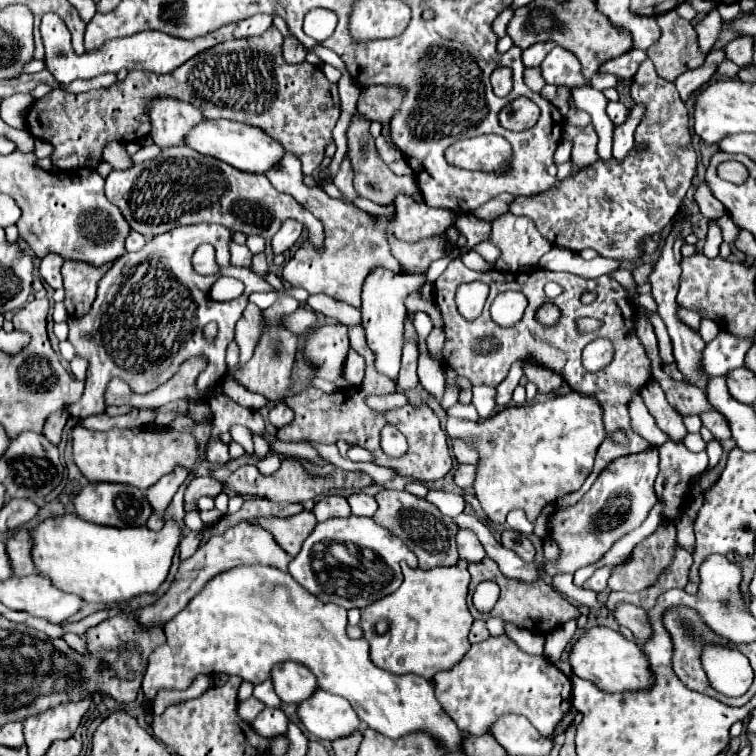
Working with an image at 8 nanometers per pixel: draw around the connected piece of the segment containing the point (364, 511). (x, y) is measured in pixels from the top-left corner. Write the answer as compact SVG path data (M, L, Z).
M364 491L348 495L348 503L352 507L352 515L356 515L356 517L372 517L378 509L376 499Z

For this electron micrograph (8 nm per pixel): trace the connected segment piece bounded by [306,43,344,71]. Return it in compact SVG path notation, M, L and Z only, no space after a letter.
M320 43L318 45L314 45L314 47L306 47L306 51L310 53L316 53L318 55L318 59L322 61L322 63L330 63L330 65L334 65L334 67L338 67L340 71L344 71L344 63L330 51L330 49L326 49L326 47L322 47Z

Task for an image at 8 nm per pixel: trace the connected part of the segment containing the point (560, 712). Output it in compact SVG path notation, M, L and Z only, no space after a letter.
M506 635L488 637L486 641L472 645L464 661L460 661L460 665L452 667L450 671L438 673L434 677L434 689L436 689L436 699L442 705L442 709L468 735L486 735L492 731L492 725L500 717L508 713L516 713L516 715L524 715L540 731L540 735L550 737L554 729L558 727L558 723L562 721L562 717L572 709L570 679L560 669L556 669L556 665L548 661L546 657L528 655L522 649L518 649L516 643Z

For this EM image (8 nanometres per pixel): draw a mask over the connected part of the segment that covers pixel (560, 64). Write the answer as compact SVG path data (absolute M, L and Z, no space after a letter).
M554 47L544 59L544 65L540 65L540 69L544 81L550 85L568 87L568 89L588 85L588 81L582 75L582 65L578 57L564 47Z

